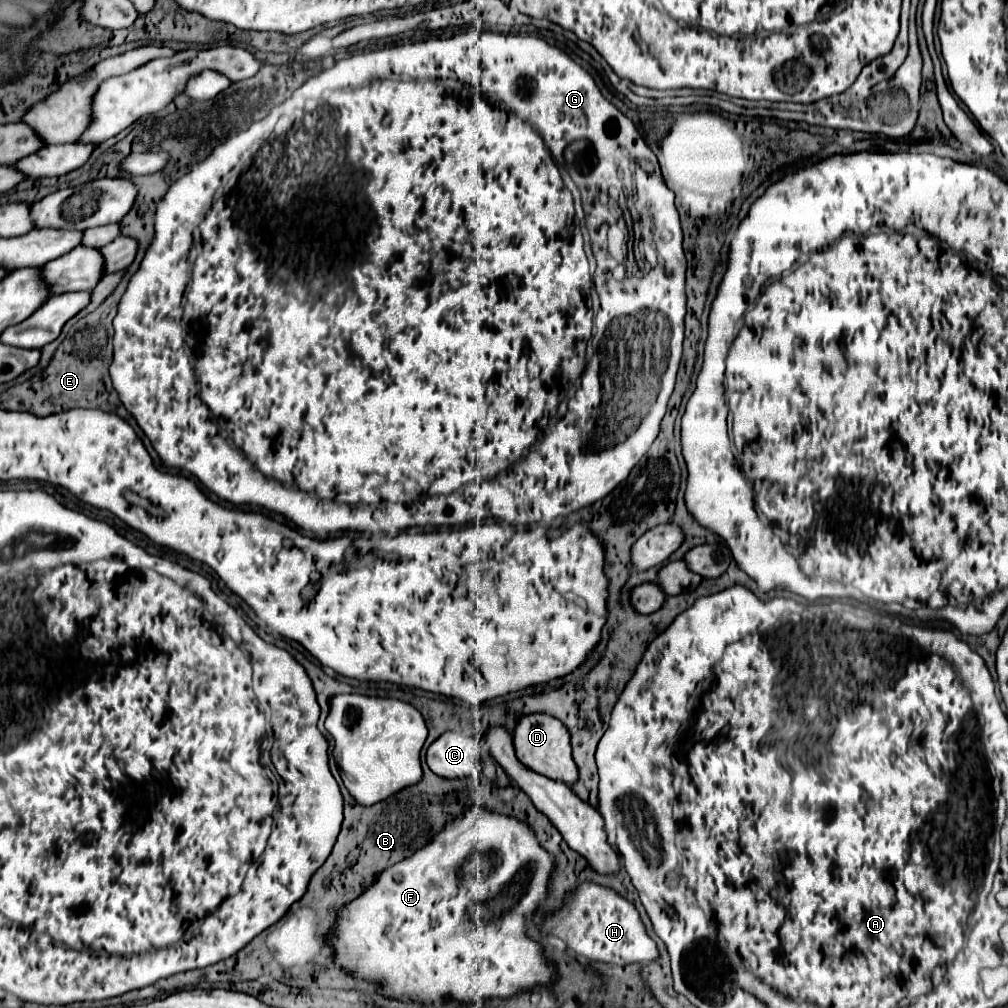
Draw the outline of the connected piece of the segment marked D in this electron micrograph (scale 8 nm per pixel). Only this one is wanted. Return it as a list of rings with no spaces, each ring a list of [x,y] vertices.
[[[541,713],[521,717],[515,727],[515,733],[513,733],[513,745],[517,751],[517,759],[525,767],[529,767],[549,779],[561,781],[565,785],[577,783],[577,765],[573,763],[573,757],[571,757],[569,731],[563,727],[563,723],[559,719],[555,719],[551,715],[541,715]]]

